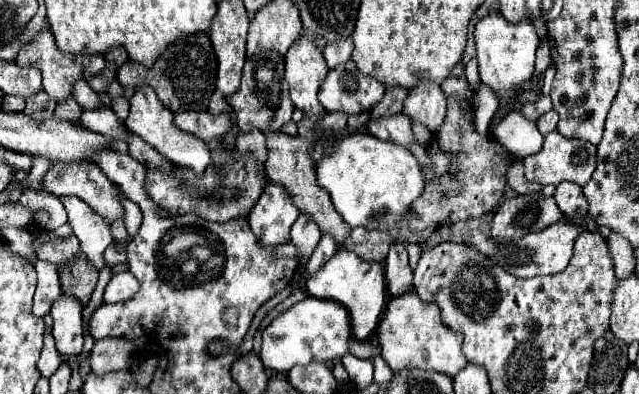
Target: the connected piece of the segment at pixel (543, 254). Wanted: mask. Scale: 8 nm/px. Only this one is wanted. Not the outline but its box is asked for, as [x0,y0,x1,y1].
[464,221,582,277]

